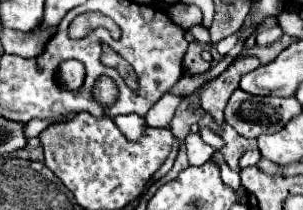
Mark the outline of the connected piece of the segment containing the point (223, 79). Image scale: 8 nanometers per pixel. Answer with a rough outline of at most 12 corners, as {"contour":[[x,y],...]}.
{"contour":[[239,56],[201,92],[201,104],[219,124],[239,80],[261,64]]}

